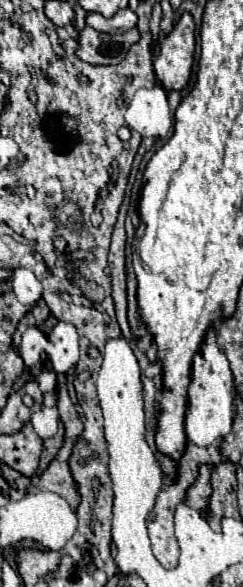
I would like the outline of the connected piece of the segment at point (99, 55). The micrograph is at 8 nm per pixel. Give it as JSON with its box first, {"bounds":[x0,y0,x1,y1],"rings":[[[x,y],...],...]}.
{"bounds":[77,27,139,65],"rings":[[[85,27],[79,35],[77,57],[91,65],[117,65],[125,59],[129,47],[137,43],[139,31],[133,27],[127,33],[99,33],[93,27]]]}

